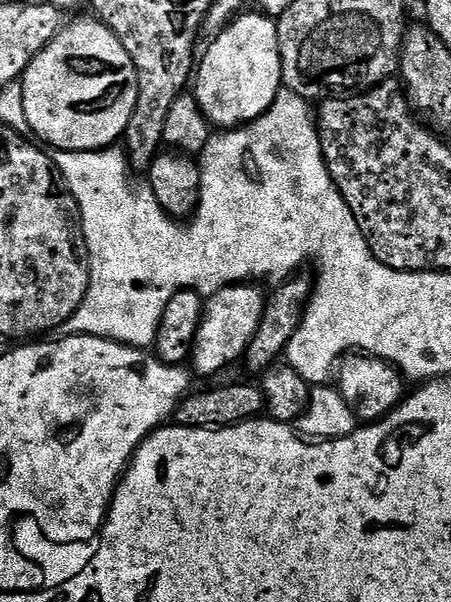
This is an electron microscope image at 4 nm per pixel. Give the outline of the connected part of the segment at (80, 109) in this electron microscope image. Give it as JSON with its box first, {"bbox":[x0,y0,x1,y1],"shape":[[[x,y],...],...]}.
{"bbox":[22,19,138,152],"shape":[[[91,19],[76,20],[69,28],[61,27],[56,37],[30,61],[22,77],[24,109],[33,133],[44,136],[45,145],[67,152],[98,152],[113,147],[123,137],[138,102],[138,74],[130,54],[126,54],[126,46],[118,42],[103,20]]]}

